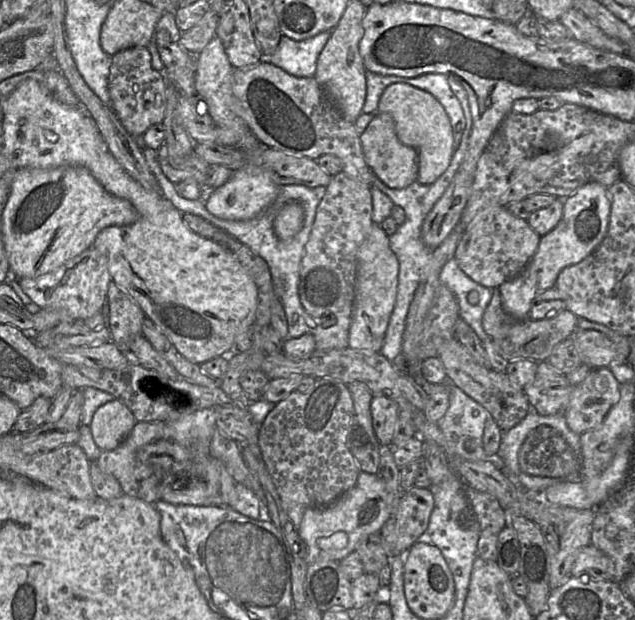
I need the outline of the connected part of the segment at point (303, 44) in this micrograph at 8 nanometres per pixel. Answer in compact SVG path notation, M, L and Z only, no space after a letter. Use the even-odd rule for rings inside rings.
M331 31L296 41L282 35L272 55L263 59L295 77L314 77L318 57L328 42Z

